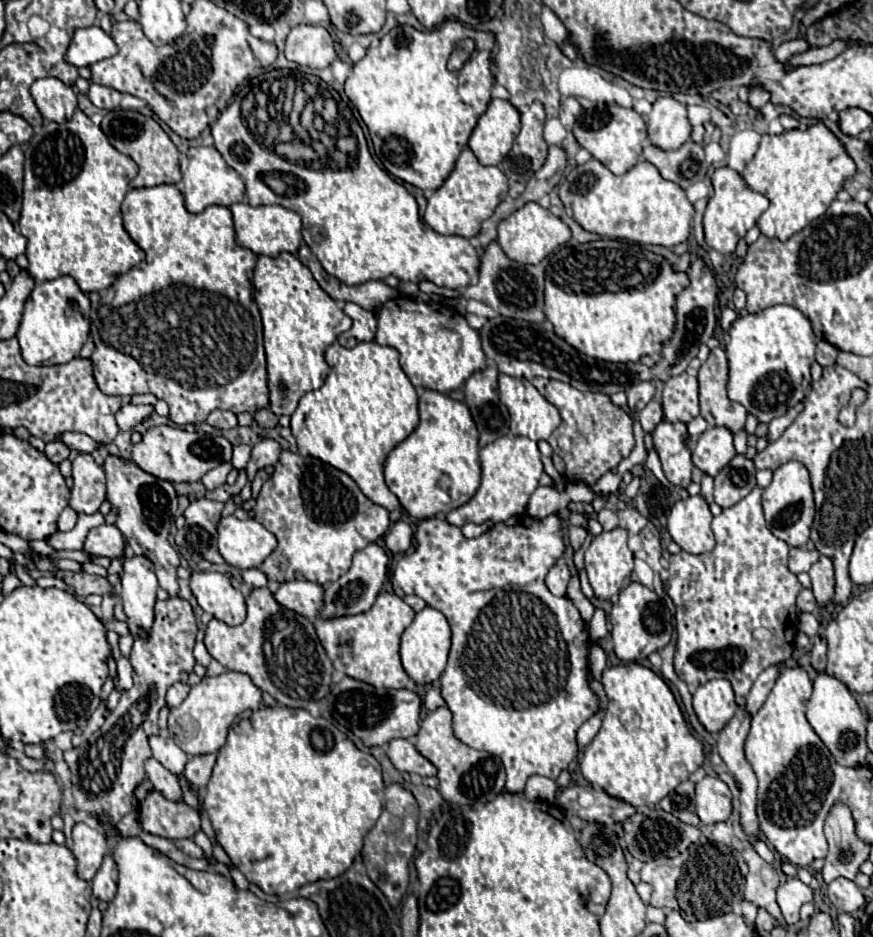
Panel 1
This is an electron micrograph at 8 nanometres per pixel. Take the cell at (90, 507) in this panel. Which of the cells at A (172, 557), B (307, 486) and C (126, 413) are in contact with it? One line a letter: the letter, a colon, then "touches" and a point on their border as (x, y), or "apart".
A: touches (105, 480)
B: apart
C: apart

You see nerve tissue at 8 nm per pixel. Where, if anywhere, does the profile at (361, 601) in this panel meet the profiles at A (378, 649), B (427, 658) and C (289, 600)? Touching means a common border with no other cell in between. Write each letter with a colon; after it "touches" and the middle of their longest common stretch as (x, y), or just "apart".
A: touches (355, 613)
B: apart
C: touches (323, 599)

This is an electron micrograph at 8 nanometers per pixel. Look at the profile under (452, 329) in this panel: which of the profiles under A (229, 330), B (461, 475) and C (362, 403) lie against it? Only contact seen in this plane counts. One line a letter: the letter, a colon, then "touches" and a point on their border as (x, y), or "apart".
A: apart
B: touches (434, 389)
C: touches (399, 363)

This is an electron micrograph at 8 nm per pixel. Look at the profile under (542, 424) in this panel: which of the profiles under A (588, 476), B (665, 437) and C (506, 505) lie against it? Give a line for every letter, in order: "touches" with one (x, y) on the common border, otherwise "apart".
A: touches (558, 412)
B: apart
C: touches (526, 437)

